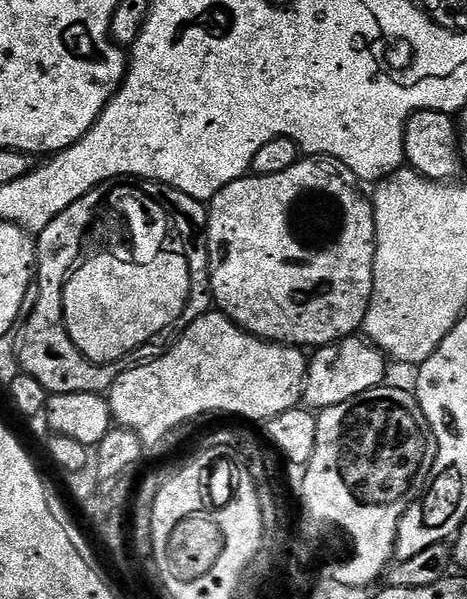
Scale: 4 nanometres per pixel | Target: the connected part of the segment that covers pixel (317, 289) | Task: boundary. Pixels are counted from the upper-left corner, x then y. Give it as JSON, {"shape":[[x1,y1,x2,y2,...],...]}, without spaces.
{"shape":[[332,156,301,157,286,173,273,175,249,174,235,179,213,197,208,207,208,268,212,271,212,297,215,306,242,330,267,339,270,343,283,343,301,349,319,349,339,339,355,336,363,328,364,318,372,300,374,289,374,257,376,256,376,226,371,198,360,192,356,175]]}

